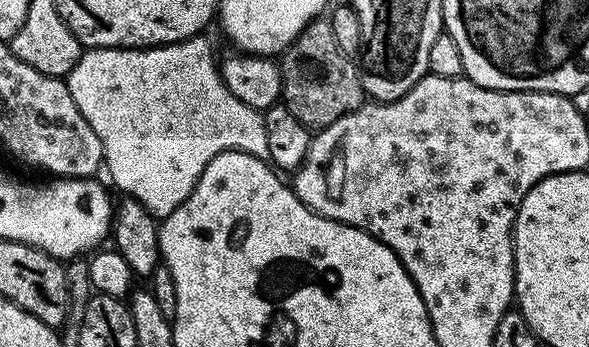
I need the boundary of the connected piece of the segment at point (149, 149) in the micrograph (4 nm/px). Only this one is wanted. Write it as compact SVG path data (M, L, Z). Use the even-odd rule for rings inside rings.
M204 34L191 36L188 40L180 40L177 44L161 44L159 48L90 48L81 51L78 66L74 66L74 70L70 70L70 74L66 77L70 98L74 98L78 110L82 110L82 118L86 118L86 122L90 122L94 134L98 134L98 142L102 142L103 167L106 172L108 168L113 182L124 191L125 197L138 201L150 215L157 218L163 218L174 210L178 210L178 206L182 206L182 202L186 202L186 198L190 198L202 170L206 170L208 163L218 154L245 152L260 160L268 160L270 146L266 143L264 113L246 106L246 102L238 102L238 98L234 98L234 94L230 94L230 90L220 77L217 57L212 57L212 44L206 37L207 35Z

